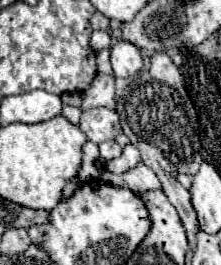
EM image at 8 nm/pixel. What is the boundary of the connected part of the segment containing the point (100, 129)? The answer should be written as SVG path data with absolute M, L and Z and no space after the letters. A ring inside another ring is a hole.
M95 107L95 109L83 111L79 129L93 143L111 141L111 139L115 139L117 133L121 133L119 115L115 111L111 111L111 109L105 109L105 107Z

